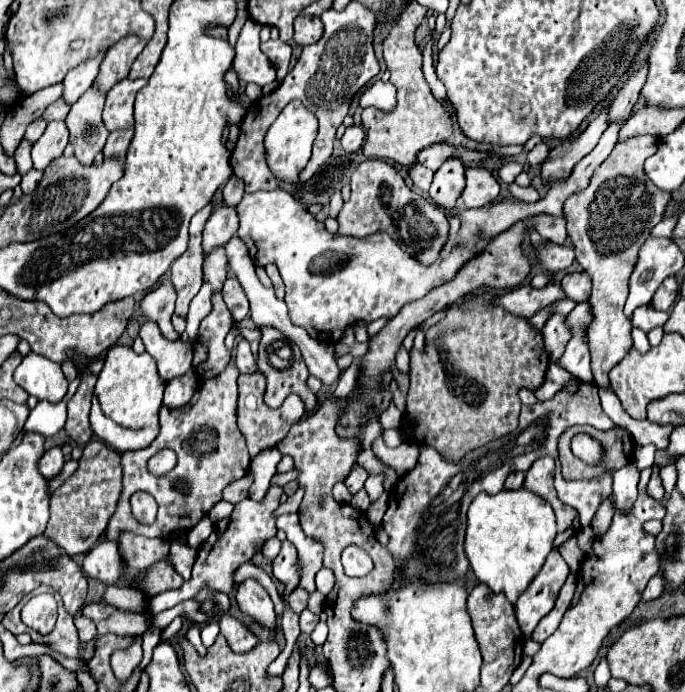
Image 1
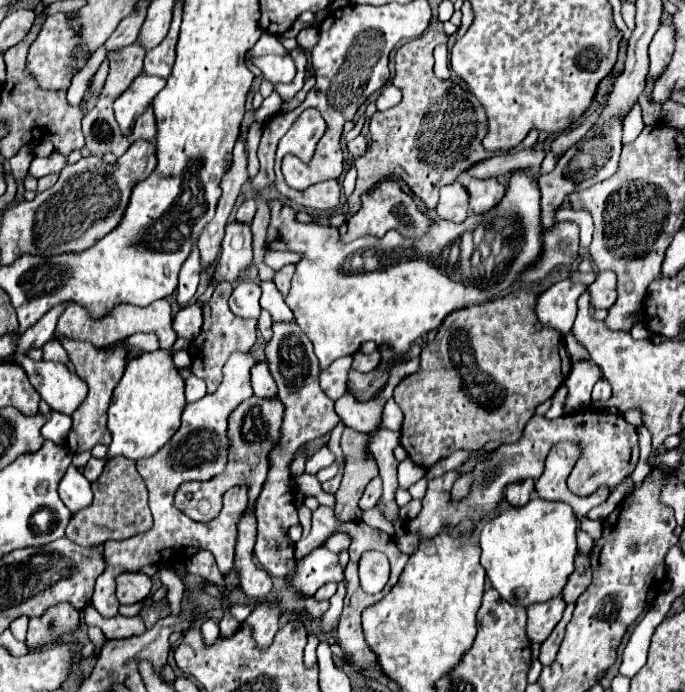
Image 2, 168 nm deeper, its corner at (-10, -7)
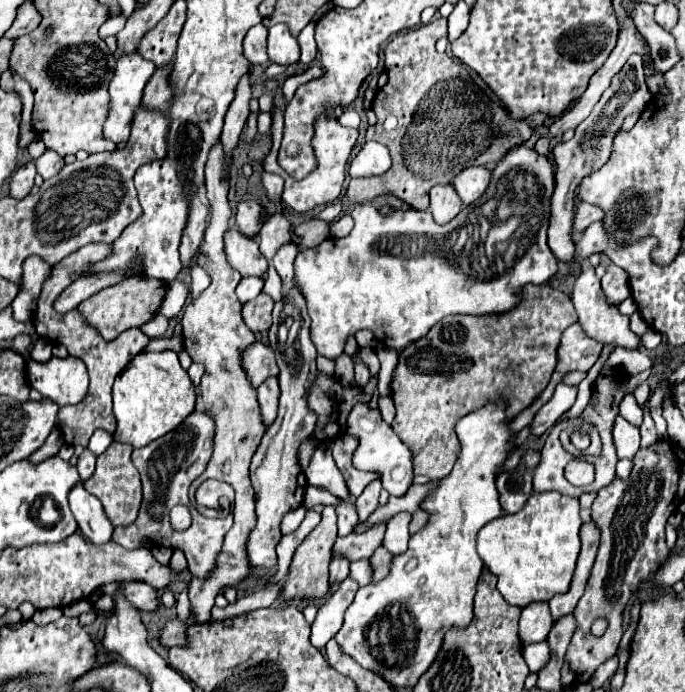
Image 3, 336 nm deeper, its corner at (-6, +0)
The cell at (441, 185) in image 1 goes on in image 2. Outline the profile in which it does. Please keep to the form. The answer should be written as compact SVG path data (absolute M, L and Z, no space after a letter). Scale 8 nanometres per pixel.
M454 182L440 192L440 200L436 204L436 214L442 220L464 222L468 216L468 196L462 182Z

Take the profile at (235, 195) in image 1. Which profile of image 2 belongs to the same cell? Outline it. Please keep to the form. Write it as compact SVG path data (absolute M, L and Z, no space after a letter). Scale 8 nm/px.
M246 200L238 212L236 212L236 220L238 222L244 222L244 224L250 224L252 218L254 218L254 212L256 212L256 202L254 200Z

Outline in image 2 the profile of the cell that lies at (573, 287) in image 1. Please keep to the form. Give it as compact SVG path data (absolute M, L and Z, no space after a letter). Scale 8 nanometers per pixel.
M598 272L596 282L592 286L588 286L588 290L590 290L590 296L592 296L592 300L590 300L592 306L608 310L618 298L616 274L614 272Z

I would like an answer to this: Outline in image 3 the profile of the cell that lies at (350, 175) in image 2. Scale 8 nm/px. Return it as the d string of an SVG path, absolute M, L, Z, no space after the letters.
M368 141L360 153L350 161L348 175L350 177L370 177L380 175L390 167L390 155L388 149L380 143Z

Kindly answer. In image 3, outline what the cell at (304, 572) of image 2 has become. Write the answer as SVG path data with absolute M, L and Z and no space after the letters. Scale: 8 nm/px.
M386 523L376 525L376 527L372 527L372 529L368 529L366 533L360 533L360 535L358 535L358 533L350 533L350 535L346 535L346 537L338 537L336 543L334 543L334 549L332 549L332 557L346 557L348 561L358 561L358 559L370 557L370 555L374 553L374 549L382 543L384 527L386 527Z

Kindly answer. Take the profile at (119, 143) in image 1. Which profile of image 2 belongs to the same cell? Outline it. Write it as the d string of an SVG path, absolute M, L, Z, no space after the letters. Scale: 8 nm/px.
M148 106L146 112L136 120L134 130L132 130L132 140L136 138L146 138L152 140L156 136L156 118L154 118L154 108Z

